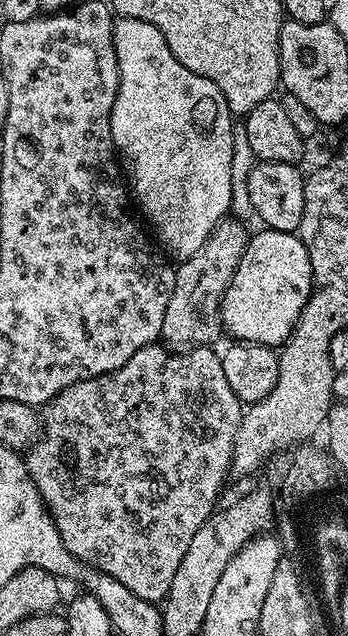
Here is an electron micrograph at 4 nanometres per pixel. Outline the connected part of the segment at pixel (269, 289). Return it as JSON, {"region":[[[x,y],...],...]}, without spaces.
{"region":[[[262,228],[261,233],[254,232],[249,238],[247,247],[243,251],[243,255],[239,259],[239,263],[235,267],[235,275],[231,279],[231,283],[227,287],[227,291],[221,300],[221,328],[226,334],[230,333],[233,339],[238,342],[250,341],[256,345],[267,345],[270,347],[280,347],[284,345],[286,339],[293,333],[293,325],[299,319],[299,315],[303,311],[303,307],[307,303],[307,299],[313,290],[313,272],[311,271],[311,259],[307,255],[307,247],[303,247],[300,236],[297,233],[284,233],[283,231],[275,231],[274,229]]]}

